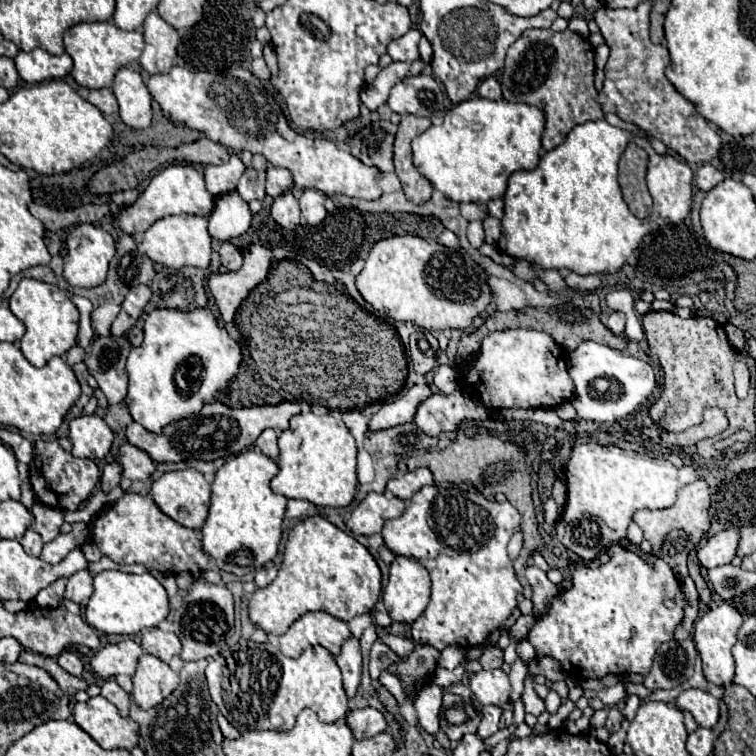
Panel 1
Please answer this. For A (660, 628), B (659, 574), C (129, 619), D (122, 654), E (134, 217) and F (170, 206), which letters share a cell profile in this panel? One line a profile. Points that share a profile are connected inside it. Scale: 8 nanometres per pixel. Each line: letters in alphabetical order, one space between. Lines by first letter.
A B
C
D
E F

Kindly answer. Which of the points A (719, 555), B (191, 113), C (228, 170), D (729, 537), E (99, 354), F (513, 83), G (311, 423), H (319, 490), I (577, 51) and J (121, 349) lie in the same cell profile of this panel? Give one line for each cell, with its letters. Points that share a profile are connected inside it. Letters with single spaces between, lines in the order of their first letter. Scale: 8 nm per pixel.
A D
B
C
E J
F I
G H

